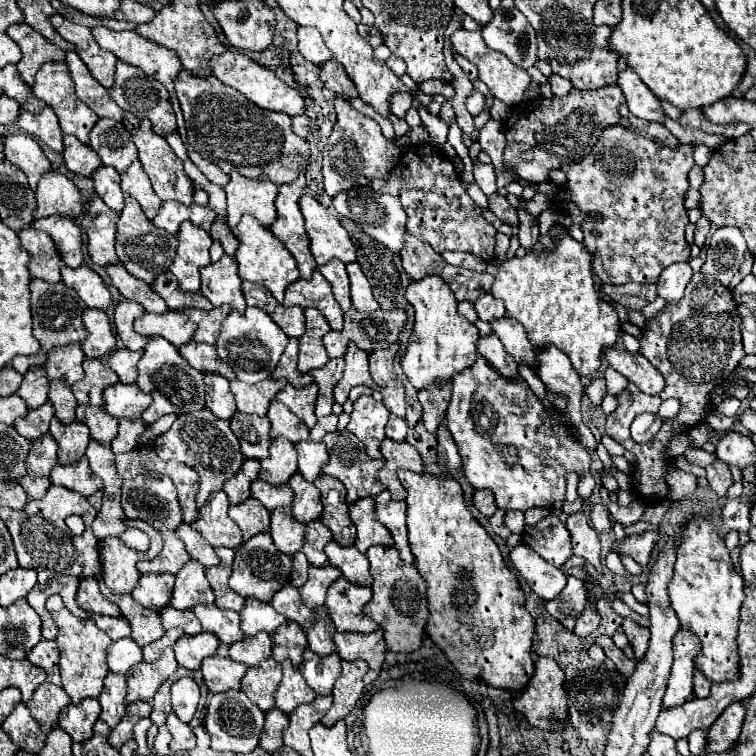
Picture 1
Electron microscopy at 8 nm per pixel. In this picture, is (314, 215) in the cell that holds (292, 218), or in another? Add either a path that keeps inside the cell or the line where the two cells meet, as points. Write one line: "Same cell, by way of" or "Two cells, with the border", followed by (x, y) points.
Two cells, with the border (305, 193), (300, 199), (300, 207), (305, 219), (305, 228), (309, 235), (310, 249), (318, 265)

